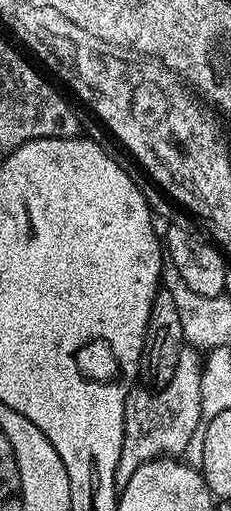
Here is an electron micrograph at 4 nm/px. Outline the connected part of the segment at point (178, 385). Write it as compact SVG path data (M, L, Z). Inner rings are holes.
M186 346L178 354L178 366L174 366L174 378L165 388L149 390L144 386L133 387L126 398L124 411L124 433L122 454L118 458L117 485L130 482L134 470L151 460L183 457L202 414L202 370L204 362L201 353Z

